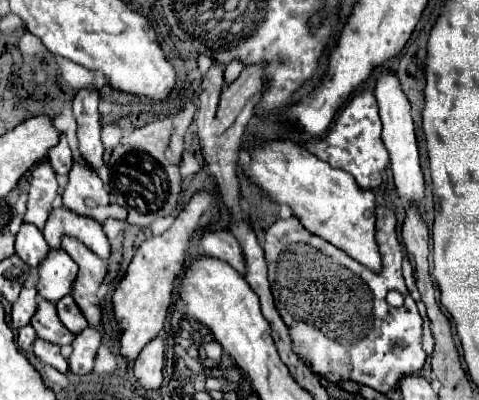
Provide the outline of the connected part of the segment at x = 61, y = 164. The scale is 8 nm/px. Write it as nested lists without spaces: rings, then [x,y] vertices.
[[[61,134],[59,144],[55,148],[51,148],[51,152],[47,154],[47,160],[57,174],[69,174],[71,164],[73,164],[73,154],[71,154],[71,148],[67,144],[65,134]]]

